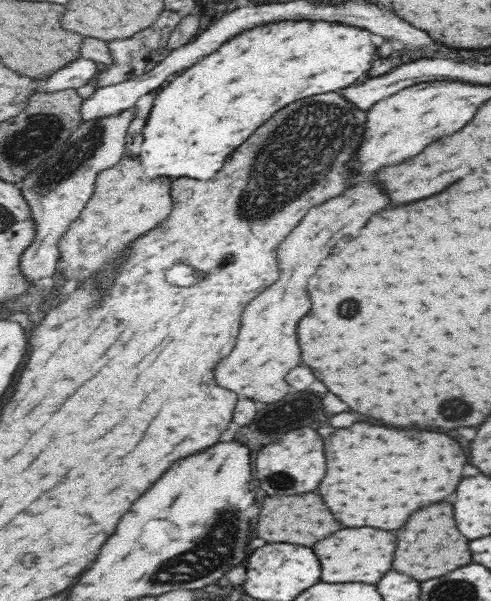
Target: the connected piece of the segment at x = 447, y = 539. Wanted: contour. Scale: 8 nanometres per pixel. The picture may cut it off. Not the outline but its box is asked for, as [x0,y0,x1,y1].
[393,502,471,582]

